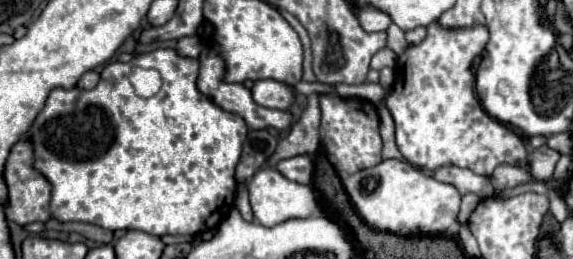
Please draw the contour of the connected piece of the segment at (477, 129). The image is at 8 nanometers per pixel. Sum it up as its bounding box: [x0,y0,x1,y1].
[386,22,526,176]

